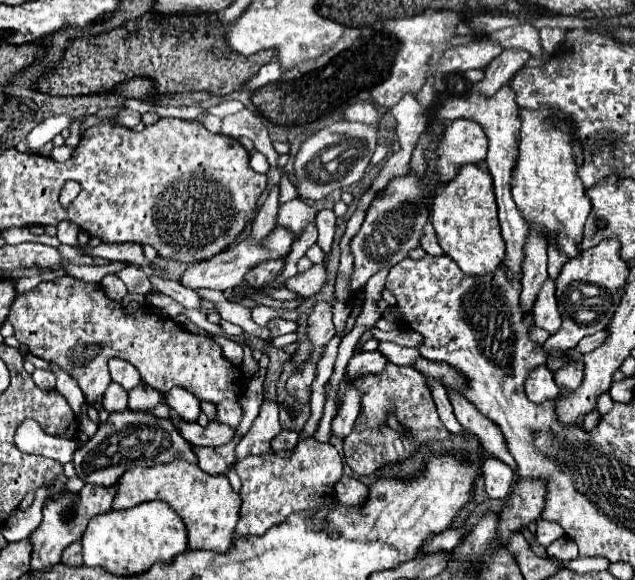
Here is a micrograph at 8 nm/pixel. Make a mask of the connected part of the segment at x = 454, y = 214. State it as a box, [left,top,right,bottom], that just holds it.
[432,165,506,275]

